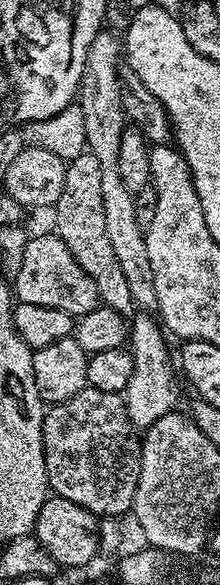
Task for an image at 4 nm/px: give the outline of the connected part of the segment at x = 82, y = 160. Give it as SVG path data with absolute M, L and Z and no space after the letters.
M88 151L80 153L74 161L68 162L65 166L66 179L63 182L63 191L56 206L57 226L55 232L58 237L67 243L71 255L75 255L75 263L95 279L95 287L99 291L101 301L110 305L115 311L122 315L129 315L134 312L133 296L131 289L127 287L127 279L123 279L123 267L119 267L119 259L115 259L115 250L111 247L111 239L107 237L107 219L103 219L103 179L99 171L99 159Z

